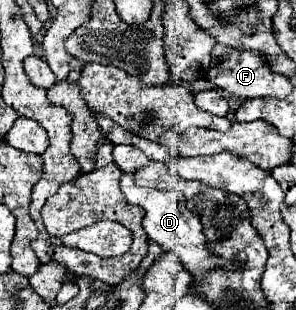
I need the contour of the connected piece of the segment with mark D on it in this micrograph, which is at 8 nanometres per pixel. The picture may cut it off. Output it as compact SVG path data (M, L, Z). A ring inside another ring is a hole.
M123 173L121 175L121 191L125 195L125 199L131 205L141 205L145 209L145 217L143 217L143 229L147 233L147 237L157 243L161 249L162 254L167 254L169 251L177 251L177 258L181 259L182 267L187 271L193 273L195 281L199 277L203 277L207 271L215 269L215 267L225 267L225 269L233 269L233 261L227 259L219 259L215 257L209 249L207 249L207 239L203 235L201 229L201 219L199 215L193 215L187 209L187 203L183 197L177 197L169 191L155 191L155 189L143 189L137 187L133 183L133 173ZM163 249L167 249L163 253Z

